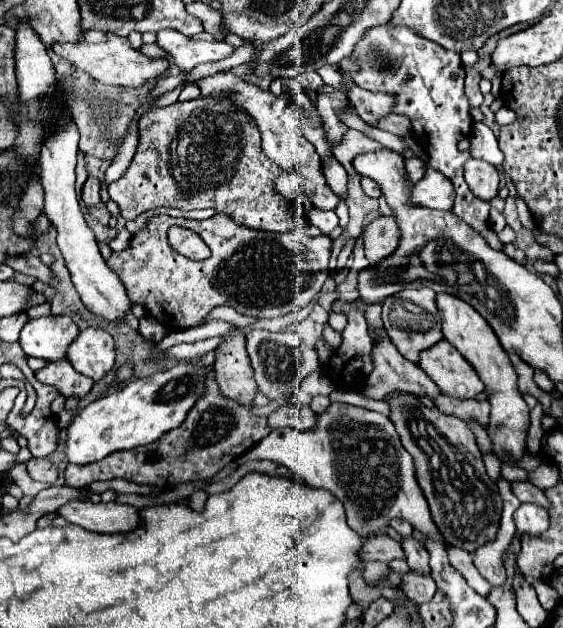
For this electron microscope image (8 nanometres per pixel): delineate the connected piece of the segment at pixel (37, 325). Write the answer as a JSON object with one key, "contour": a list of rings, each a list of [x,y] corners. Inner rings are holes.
{"contour":[[[46,316],[30,320],[20,332],[20,346],[26,356],[58,362],[66,358],[66,350],[80,328],[68,316]]]}

